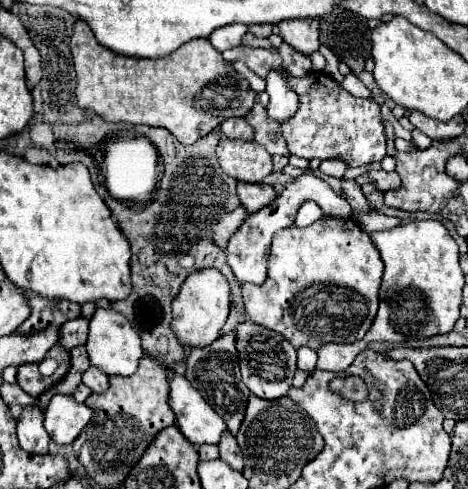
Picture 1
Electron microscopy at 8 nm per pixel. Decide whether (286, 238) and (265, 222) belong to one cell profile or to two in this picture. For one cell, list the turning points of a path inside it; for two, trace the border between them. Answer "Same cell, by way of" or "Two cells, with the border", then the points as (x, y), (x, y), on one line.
Two cells, with the border (242, 284), (250, 283), (261, 286), (265, 283), (268, 277), (268, 262), (273, 237), (277, 231), (292, 227), (293, 225)

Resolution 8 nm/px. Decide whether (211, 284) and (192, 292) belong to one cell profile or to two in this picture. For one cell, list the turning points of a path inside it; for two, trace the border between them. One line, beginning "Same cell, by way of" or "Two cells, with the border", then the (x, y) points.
Same cell, by way of (201, 286)

